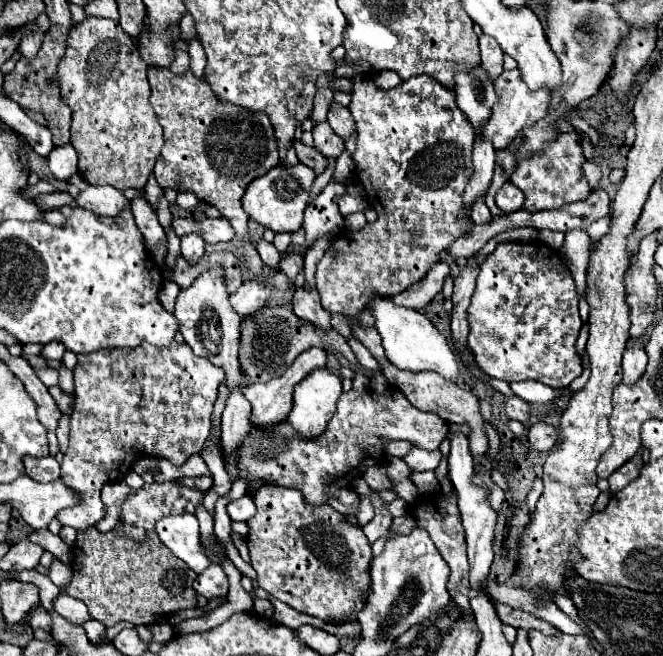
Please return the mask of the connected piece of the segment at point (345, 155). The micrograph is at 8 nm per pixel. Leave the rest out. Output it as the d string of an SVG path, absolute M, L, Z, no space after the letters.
M344 149L336 161L336 168L332 177L339 182L345 182L354 169L354 161L352 160L347 150Z

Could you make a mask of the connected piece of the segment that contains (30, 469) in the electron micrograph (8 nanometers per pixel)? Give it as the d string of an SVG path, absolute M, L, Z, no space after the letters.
M54 456L46 458L24 458L26 474L36 482L52 482L60 476L60 464Z

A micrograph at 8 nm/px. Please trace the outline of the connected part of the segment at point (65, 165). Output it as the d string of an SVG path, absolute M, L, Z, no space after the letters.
M64 144L64 146L56 146L50 156L48 156L48 166L50 172L54 174L54 178L58 180L68 180L70 176L74 176L78 172L76 168L78 164L78 154L72 148L72 144Z

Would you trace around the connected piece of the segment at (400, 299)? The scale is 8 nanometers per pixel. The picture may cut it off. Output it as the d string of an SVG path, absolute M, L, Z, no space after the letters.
M438 262L434 264L428 274L424 276L424 280L418 280L416 284L412 284L412 288L396 294L392 298L394 304L402 304L406 308L414 308L414 310L422 310L440 290L442 290L442 282L448 276L450 266L448 262Z

